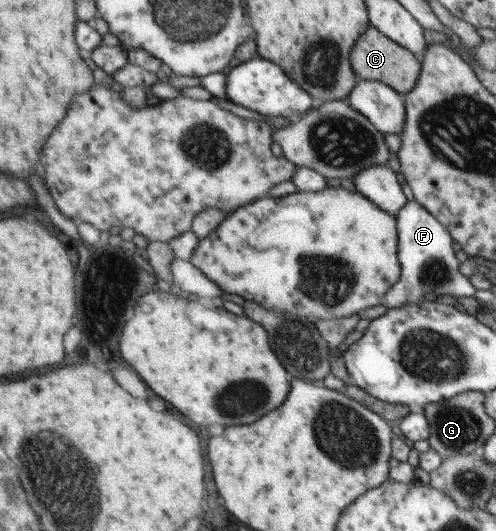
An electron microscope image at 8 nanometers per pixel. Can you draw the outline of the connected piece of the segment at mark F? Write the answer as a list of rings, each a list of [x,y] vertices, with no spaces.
[[[416,200],[406,202],[395,217],[398,234],[398,257],[401,274],[398,281],[381,297],[387,311],[423,304],[425,301],[455,301],[457,297],[472,297],[475,287],[460,274],[461,263],[453,248],[454,239],[449,230],[430,215]]]

